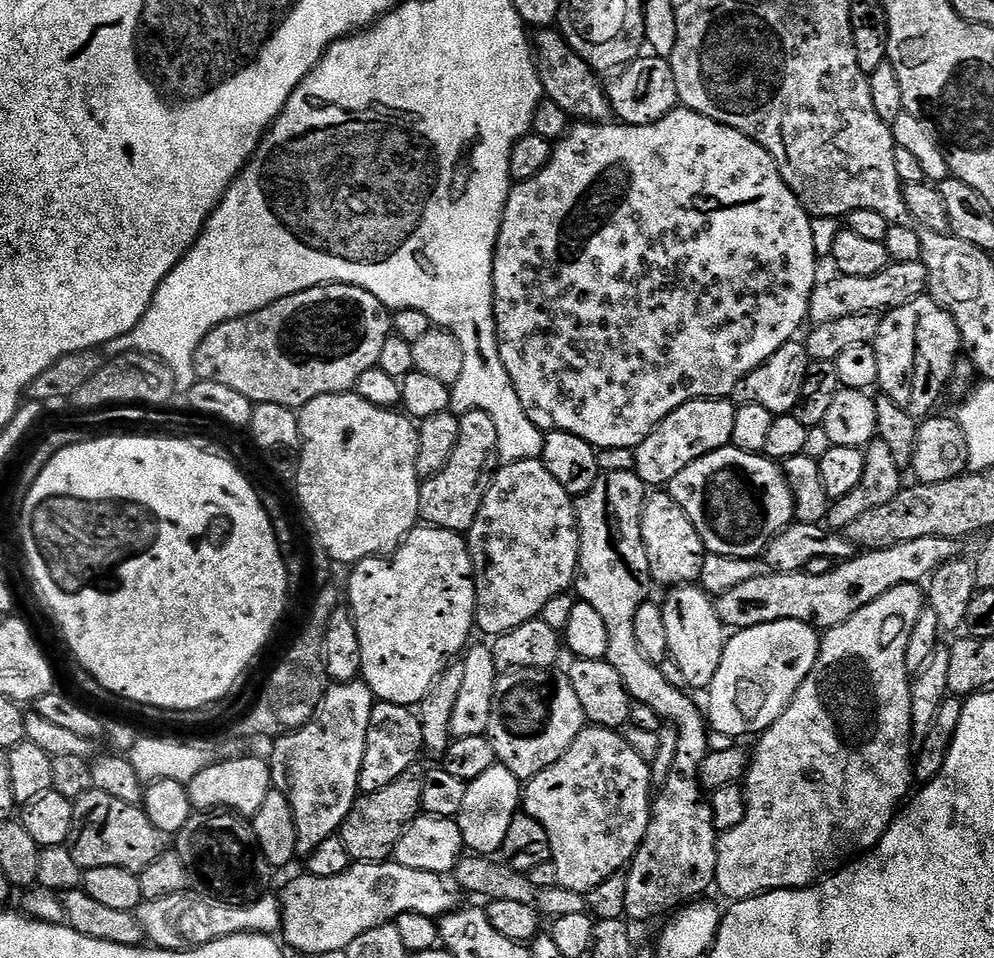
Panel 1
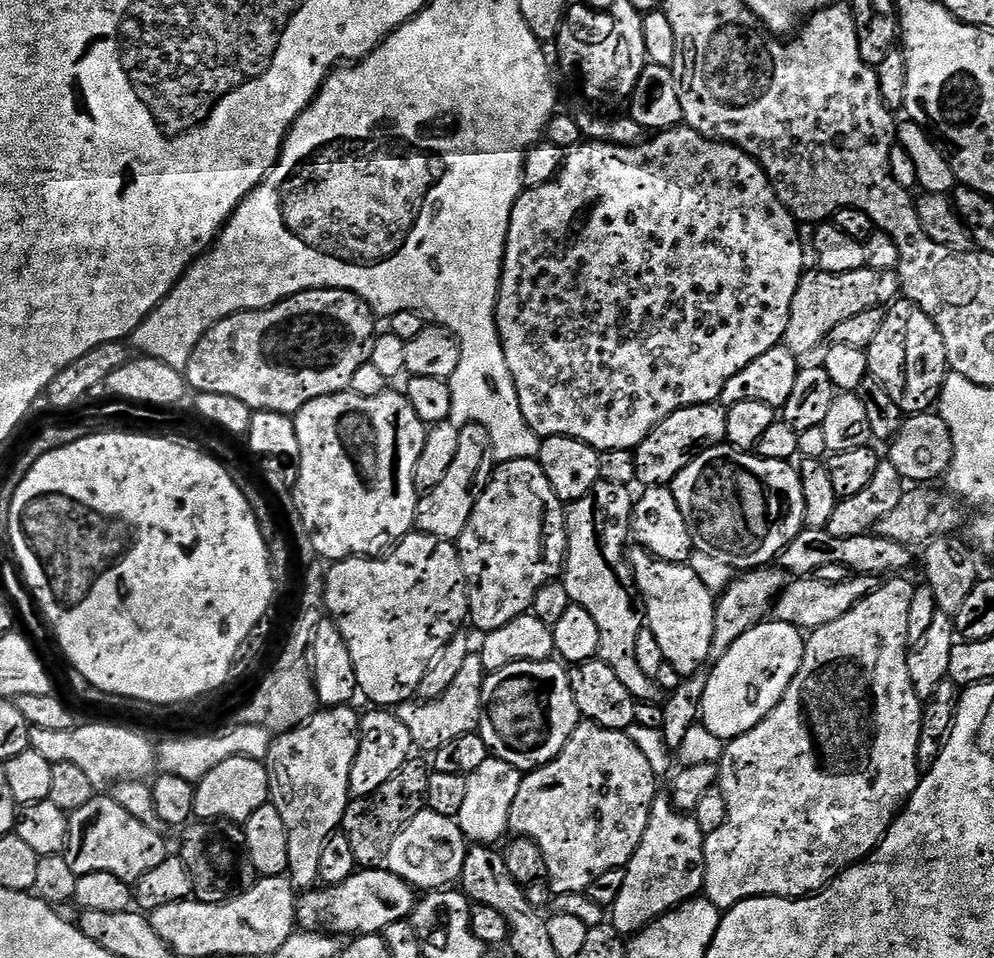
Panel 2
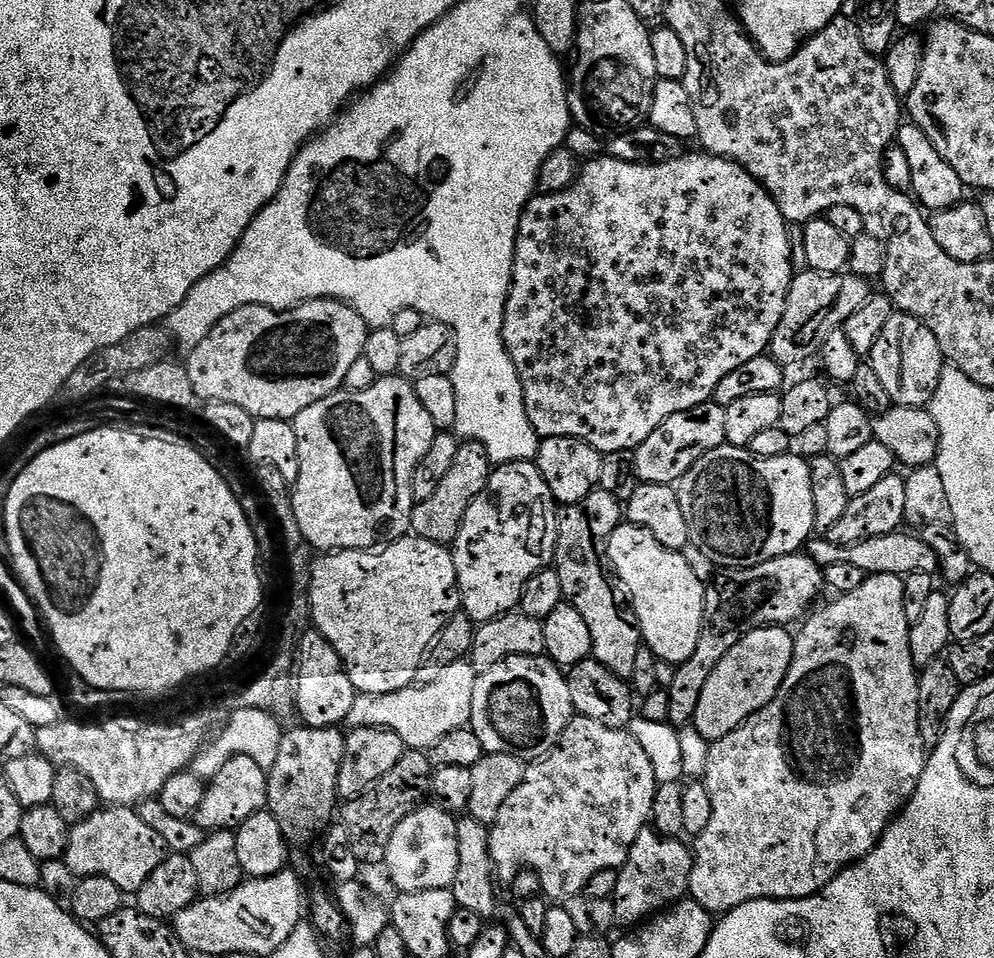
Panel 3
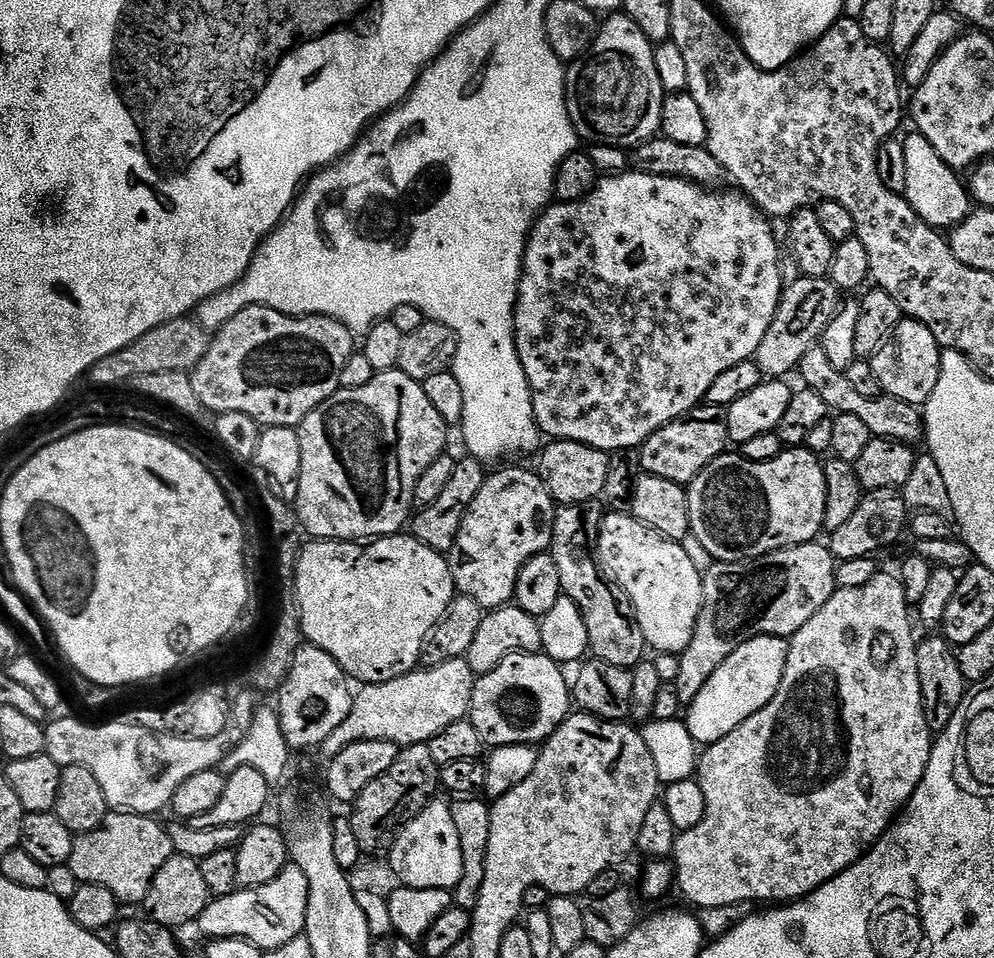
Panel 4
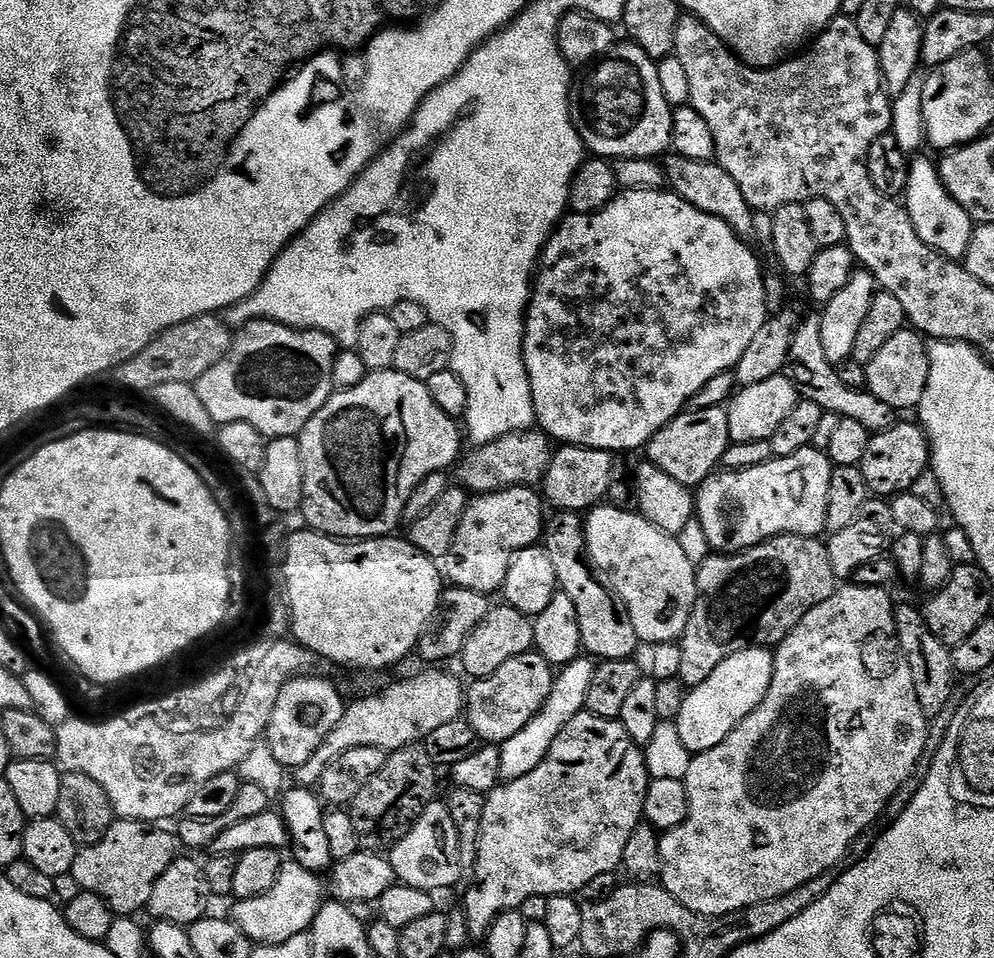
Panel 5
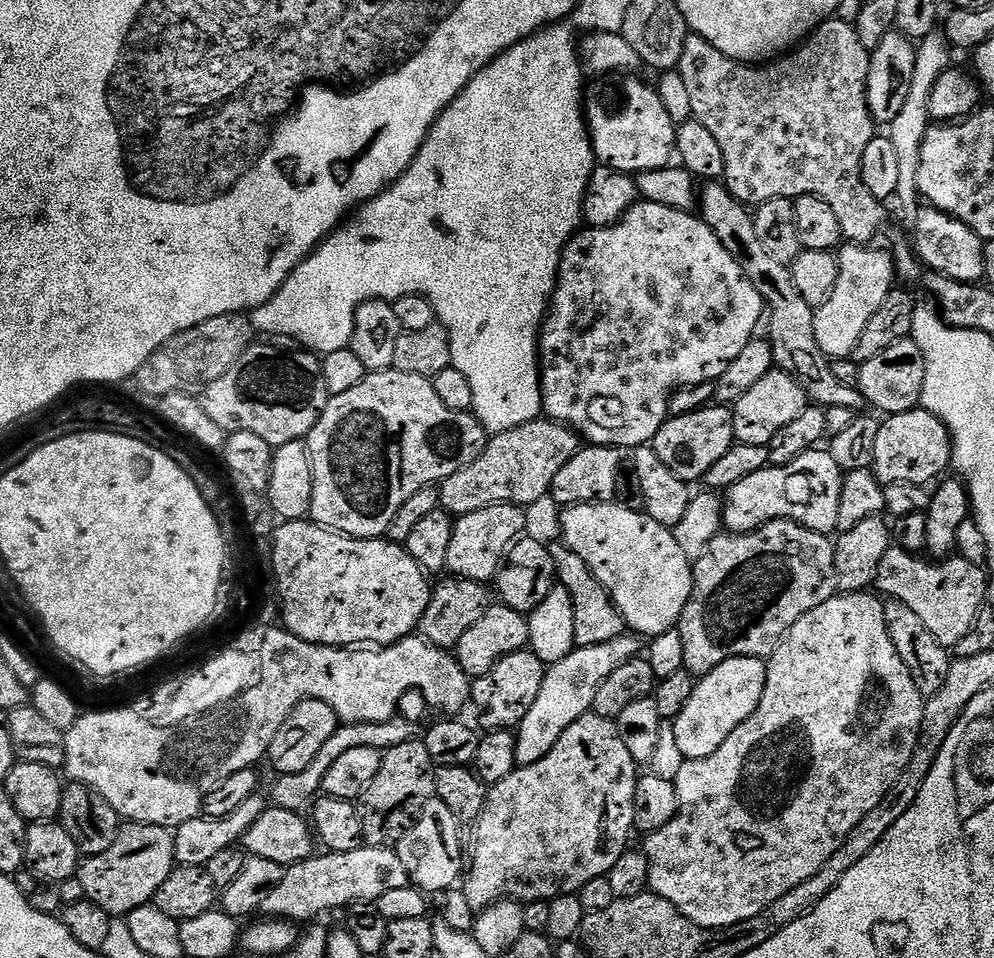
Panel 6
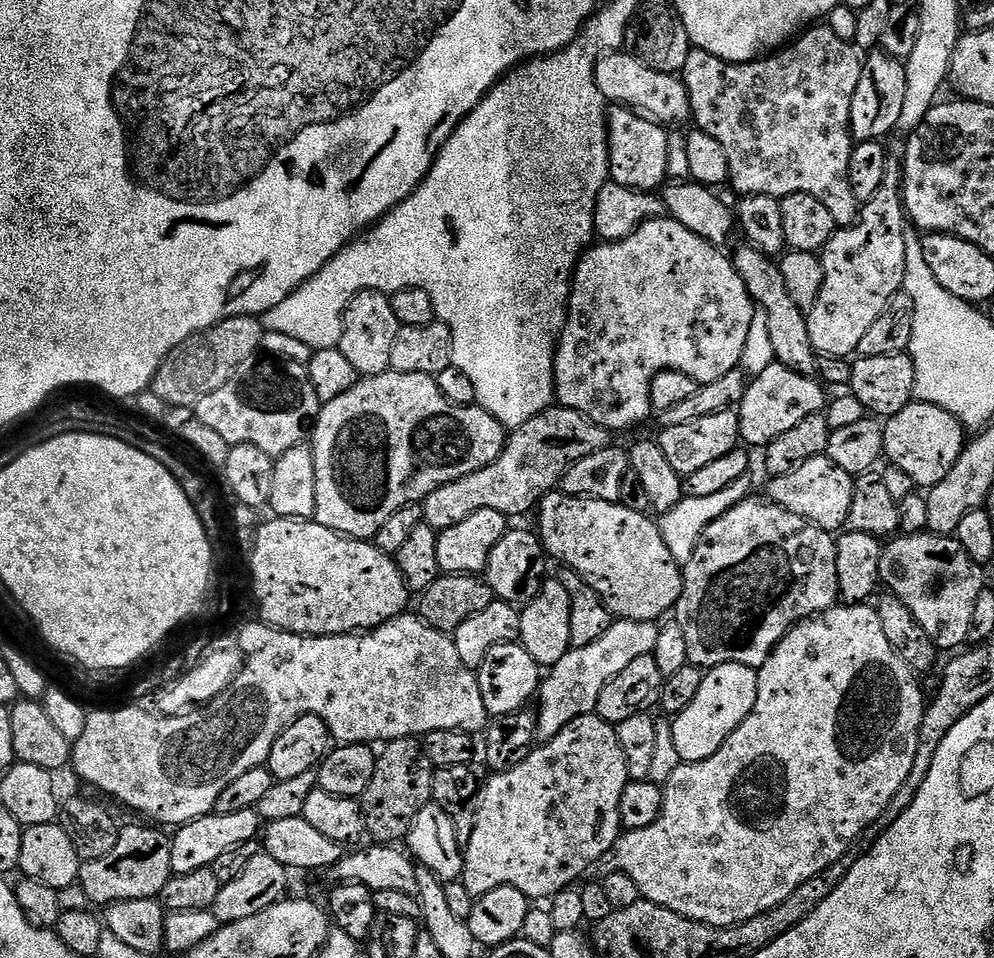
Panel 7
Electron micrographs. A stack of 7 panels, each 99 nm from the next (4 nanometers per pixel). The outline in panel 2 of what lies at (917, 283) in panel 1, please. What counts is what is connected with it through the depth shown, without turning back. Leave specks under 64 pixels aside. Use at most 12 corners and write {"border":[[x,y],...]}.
{"border":[[805,271],[783,343],[797,357],[871,308],[891,305],[900,273]]}

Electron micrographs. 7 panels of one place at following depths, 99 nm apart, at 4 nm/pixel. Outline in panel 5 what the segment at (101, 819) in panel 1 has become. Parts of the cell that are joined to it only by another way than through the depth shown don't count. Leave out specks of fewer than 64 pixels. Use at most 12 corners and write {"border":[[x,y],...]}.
{"border":[[113,820],[72,876],[135,917],[178,856],[167,827]]}

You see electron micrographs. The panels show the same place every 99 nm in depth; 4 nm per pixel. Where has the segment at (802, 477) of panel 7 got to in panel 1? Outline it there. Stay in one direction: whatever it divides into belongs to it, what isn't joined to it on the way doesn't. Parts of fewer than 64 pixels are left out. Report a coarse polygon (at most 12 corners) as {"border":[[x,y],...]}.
{"border":[[731,446],[666,488],[705,549],[763,557],[796,520],[783,467]]}

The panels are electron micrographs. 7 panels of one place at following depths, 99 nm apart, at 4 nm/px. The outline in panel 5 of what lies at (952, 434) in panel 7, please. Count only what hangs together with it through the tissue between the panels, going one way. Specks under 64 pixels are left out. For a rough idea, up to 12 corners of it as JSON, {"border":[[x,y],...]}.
{"border":[[919,423],[877,432],[858,467],[872,496],[917,487],[932,446]]}

